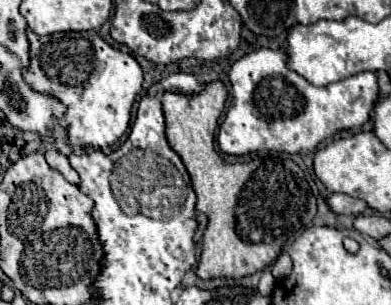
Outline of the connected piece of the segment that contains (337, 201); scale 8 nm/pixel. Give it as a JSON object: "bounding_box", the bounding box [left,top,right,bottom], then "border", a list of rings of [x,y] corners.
{"bounding_box":[325,194,367,216],"border":[[[329,194],[325,198],[325,202],[327,202],[329,210],[335,212],[335,214],[353,214],[353,216],[357,216],[357,214],[361,214],[361,212],[367,210],[363,200],[351,198],[347,194]]]}

